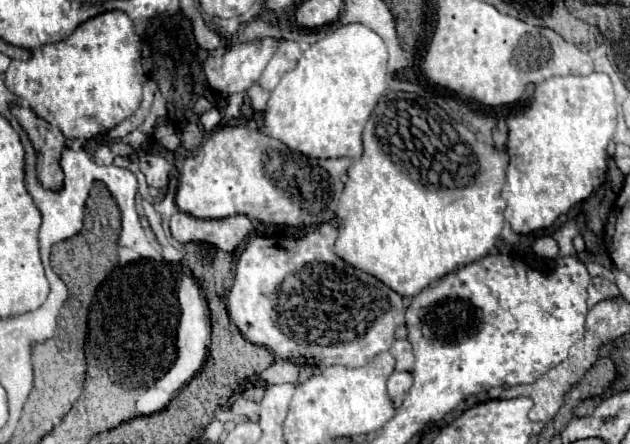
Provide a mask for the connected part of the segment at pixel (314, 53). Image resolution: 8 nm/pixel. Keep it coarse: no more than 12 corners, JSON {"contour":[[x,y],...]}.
{"contour":[[364,24],[312,44],[272,90],[264,132],[310,158],[360,158],[386,90]]}

